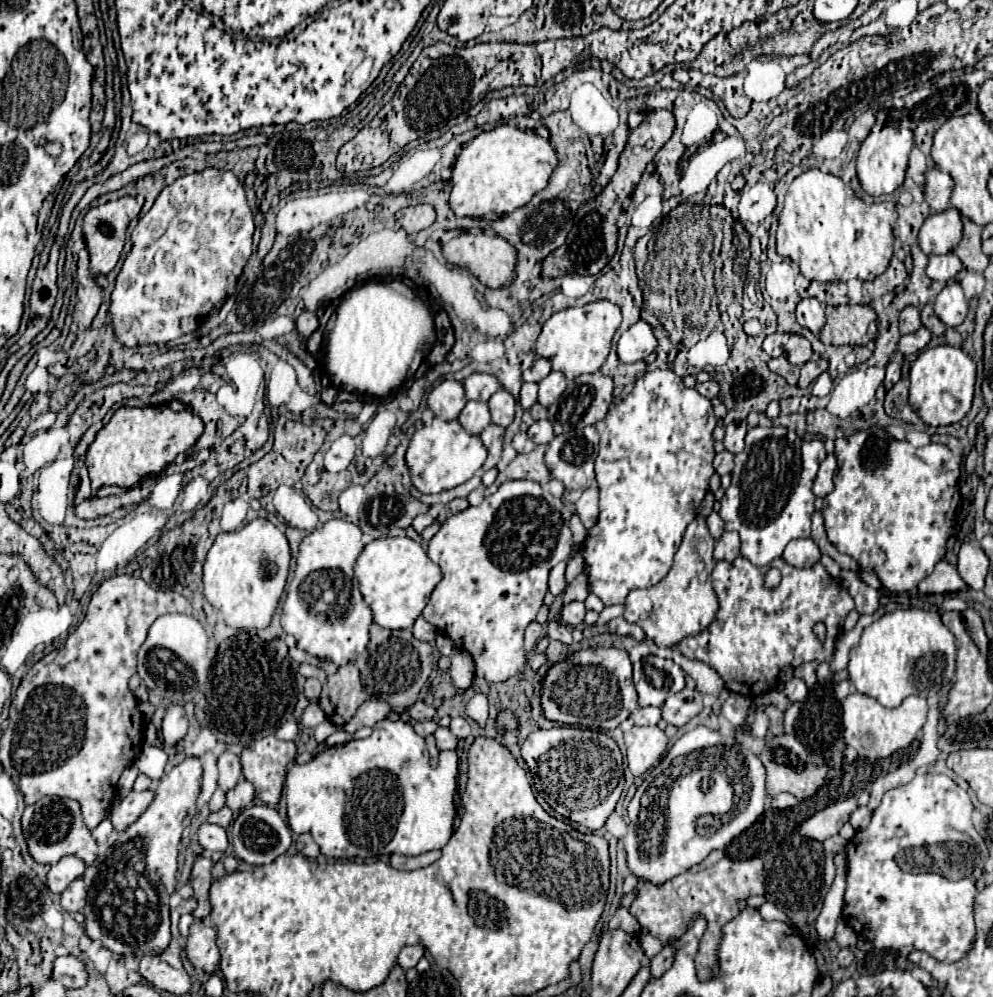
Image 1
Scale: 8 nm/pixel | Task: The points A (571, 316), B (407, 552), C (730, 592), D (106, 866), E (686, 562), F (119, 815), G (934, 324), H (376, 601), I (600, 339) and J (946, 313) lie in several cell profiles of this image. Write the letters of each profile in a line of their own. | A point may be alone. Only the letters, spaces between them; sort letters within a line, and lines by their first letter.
A I
B H
C
D
E
F
G
J

